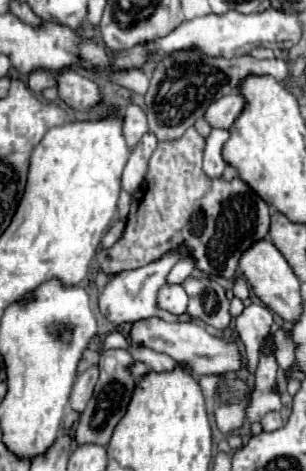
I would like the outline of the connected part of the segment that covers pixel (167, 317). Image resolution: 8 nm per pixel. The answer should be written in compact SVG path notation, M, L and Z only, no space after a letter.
M180 251L168 253L166 257L144 265L140 269L134 271L122 271L118 275L112 277L112 281L106 285L106 289L100 295L100 311L106 315L108 321L122 325L122 323L136 323L140 319L150 319L150 317L158 317L164 321L188 321L190 315L182 315L182 317L174 317L172 313L164 311L158 307L158 285L166 283L166 275L168 271L180 261Z

